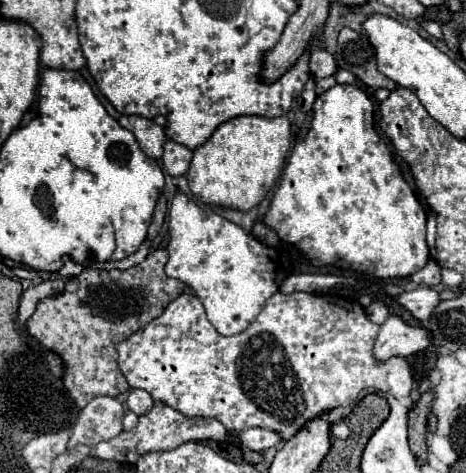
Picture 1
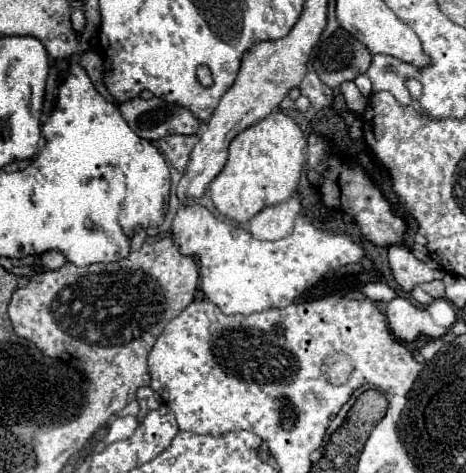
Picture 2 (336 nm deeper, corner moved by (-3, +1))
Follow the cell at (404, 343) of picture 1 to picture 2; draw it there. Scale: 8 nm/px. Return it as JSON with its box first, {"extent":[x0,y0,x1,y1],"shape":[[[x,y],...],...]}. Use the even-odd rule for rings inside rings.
{"extent":[386,297,448,343],"shape":[[[396,297],[388,303],[386,321],[394,337],[398,337],[398,341],[404,341],[404,343],[412,343],[420,337],[436,339],[448,331],[446,327],[440,327],[432,321],[432,315],[428,309],[420,309],[404,297]]]}

